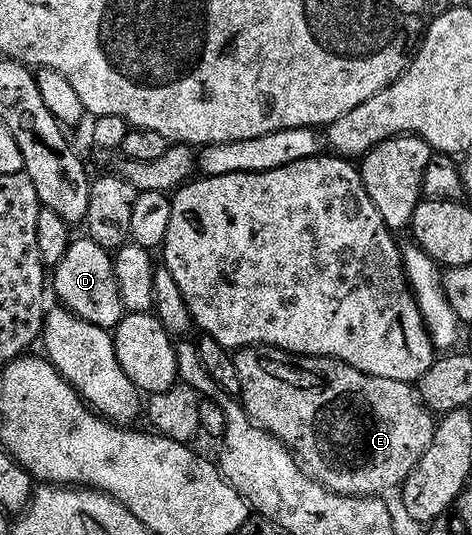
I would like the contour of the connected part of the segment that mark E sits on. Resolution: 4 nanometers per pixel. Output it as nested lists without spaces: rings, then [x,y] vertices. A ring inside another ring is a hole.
[[[257,345],[244,350],[235,356],[236,372],[240,378],[239,394],[244,395],[242,406],[248,413],[249,419],[262,430],[268,431],[273,437],[280,440],[289,451],[293,452],[301,464],[310,472],[317,483],[327,487],[335,495],[352,495],[355,499],[370,499],[373,497],[387,496],[387,491],[403,488],[404,482],[412,476],[412,471],[422,461],[422,457],[430,449],[434,441],[437,420],[433,412],[428,410],[428,406],[420,400],[419,390],[413,384],[402,381],[390,381],[382,377],[374,377],[346,365],[341,359],[335,357],[322,359],[319,357],[293,358],[286,351],[269,349],[263,345]]]

